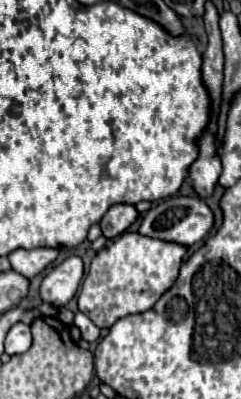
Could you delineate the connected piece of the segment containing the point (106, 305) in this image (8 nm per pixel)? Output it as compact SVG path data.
M138 232L120 234L94 256L90 272L84 278L78 294L80 312L86 314L98 328L110 328L116 320L128 314L150 310L158 298L176 282L186 252L188 248L176 242L146 238Z

